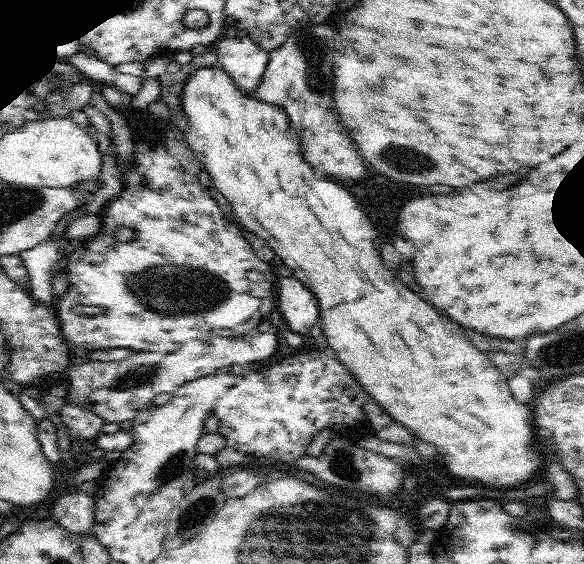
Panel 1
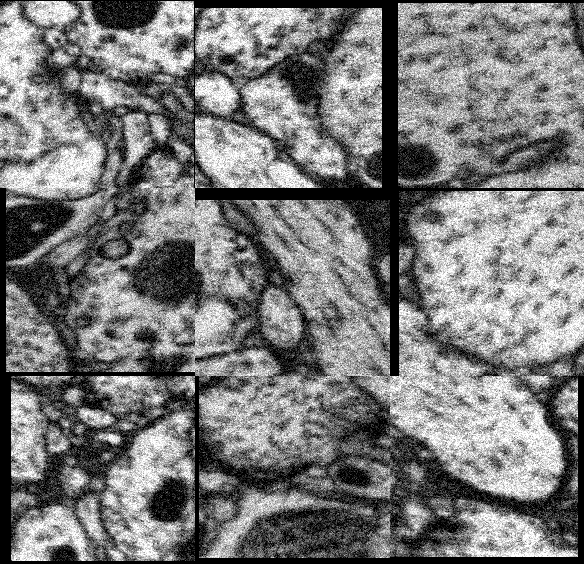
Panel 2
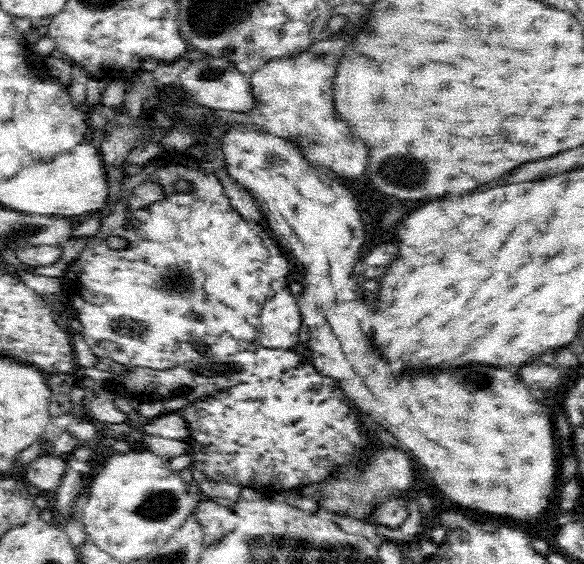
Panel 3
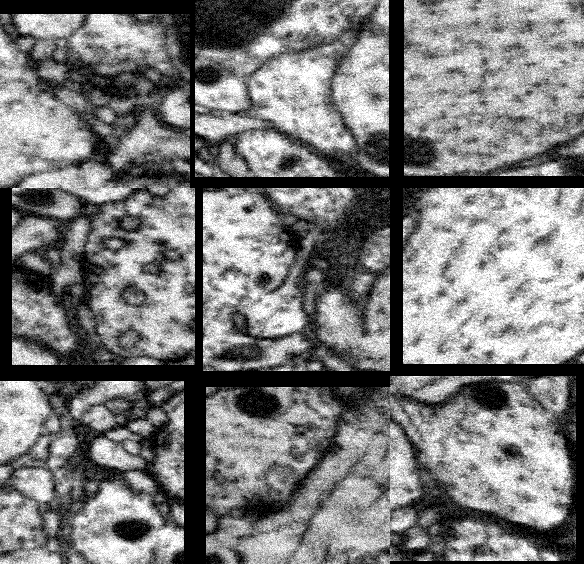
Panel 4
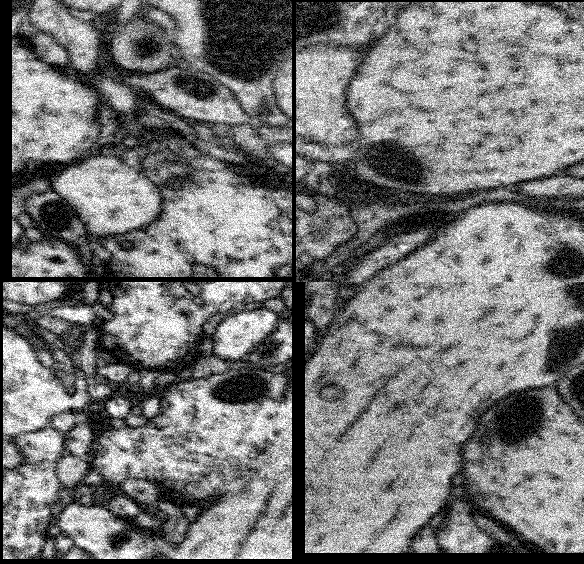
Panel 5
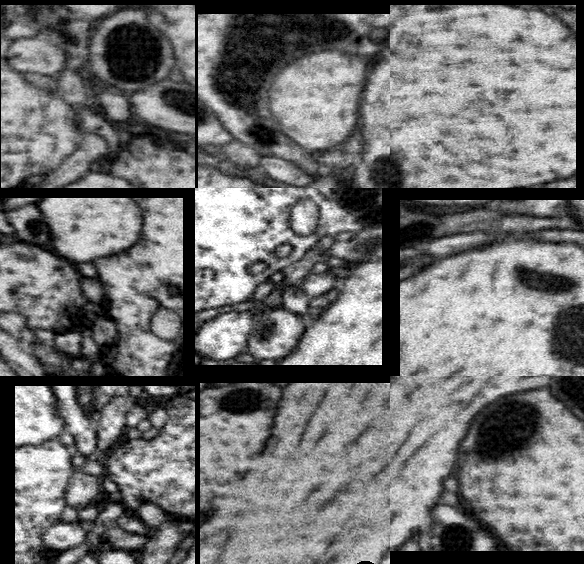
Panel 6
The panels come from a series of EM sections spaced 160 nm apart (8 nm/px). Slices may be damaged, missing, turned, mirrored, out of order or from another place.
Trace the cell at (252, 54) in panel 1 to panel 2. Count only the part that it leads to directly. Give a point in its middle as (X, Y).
(215, 92)

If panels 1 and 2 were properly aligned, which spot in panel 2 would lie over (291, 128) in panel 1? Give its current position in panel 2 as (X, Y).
(276, 136)

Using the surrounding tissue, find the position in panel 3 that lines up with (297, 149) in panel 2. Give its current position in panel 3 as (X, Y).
(320, 149)

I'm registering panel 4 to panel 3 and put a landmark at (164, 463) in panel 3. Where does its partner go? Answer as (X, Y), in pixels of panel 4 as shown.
(148, 473)

